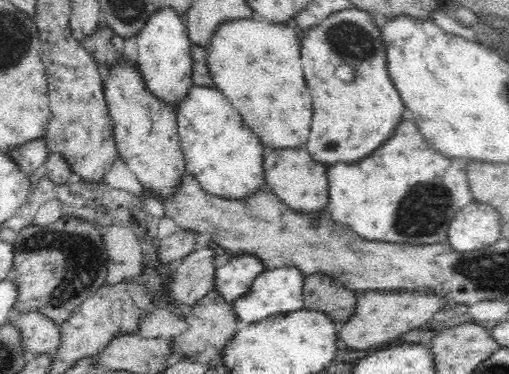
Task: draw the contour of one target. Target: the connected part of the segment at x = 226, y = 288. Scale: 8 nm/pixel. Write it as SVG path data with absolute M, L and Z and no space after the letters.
M239 254L233 257L229 264L216 268L216 286L227 303L234 303L245 296L251 289L253 282L266 272L259 257L252 254Z

